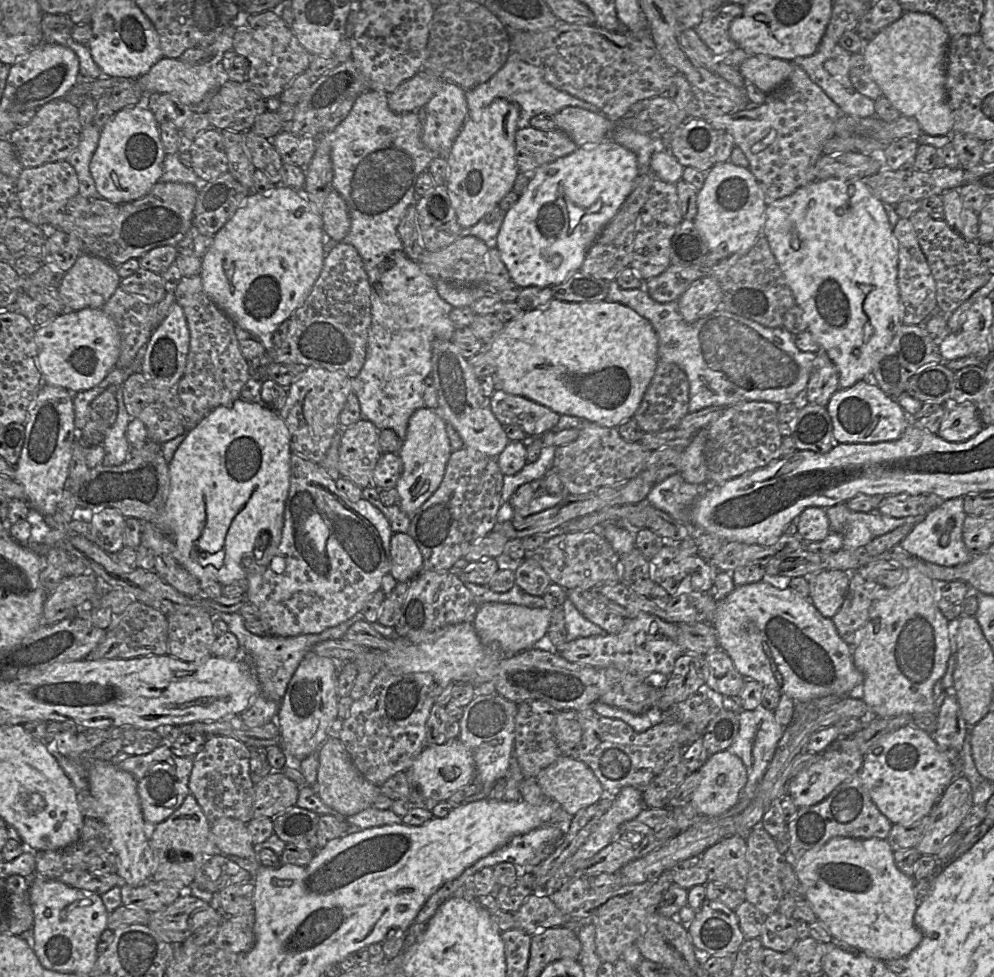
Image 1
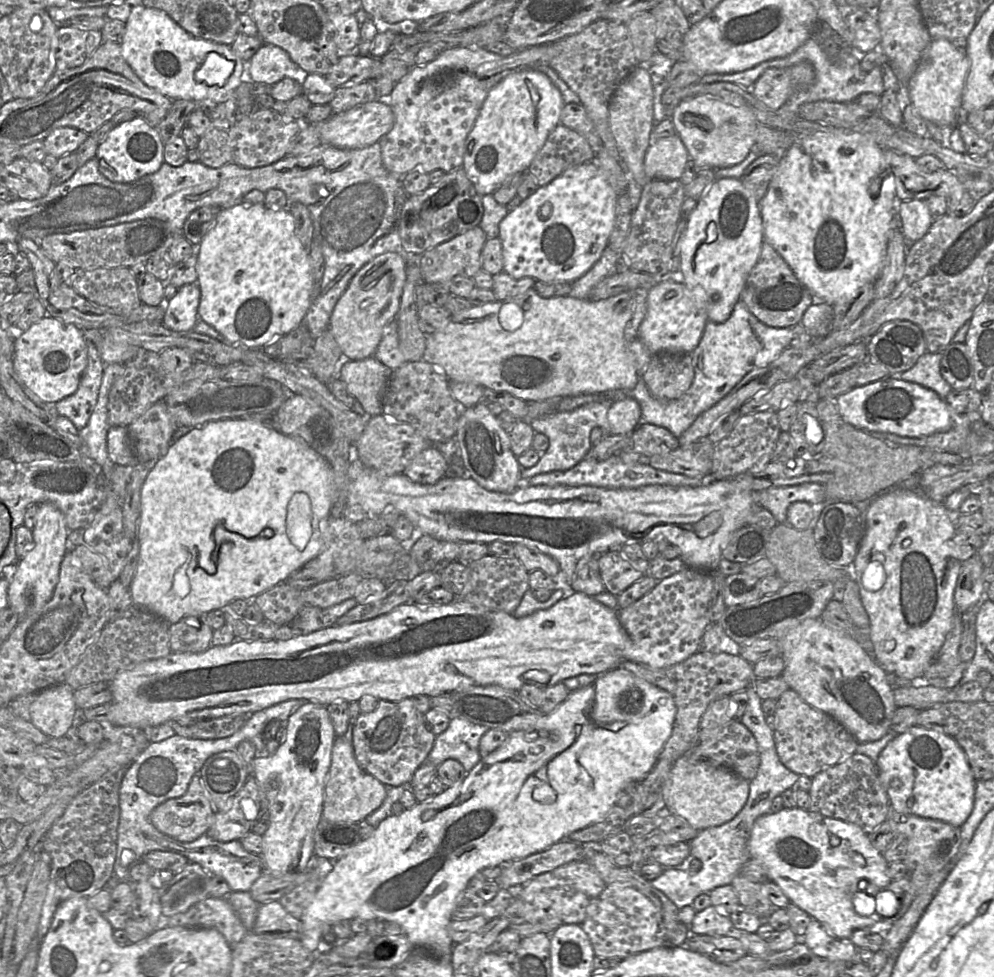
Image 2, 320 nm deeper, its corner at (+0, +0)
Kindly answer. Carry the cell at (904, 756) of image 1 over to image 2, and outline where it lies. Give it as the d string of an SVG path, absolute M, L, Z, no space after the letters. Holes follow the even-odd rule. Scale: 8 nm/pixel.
M913 726L891 740L875 763L881 784L889 798L889 807L894 810L941 820L958 828L970 816L977 780L965 752L952 737Z

